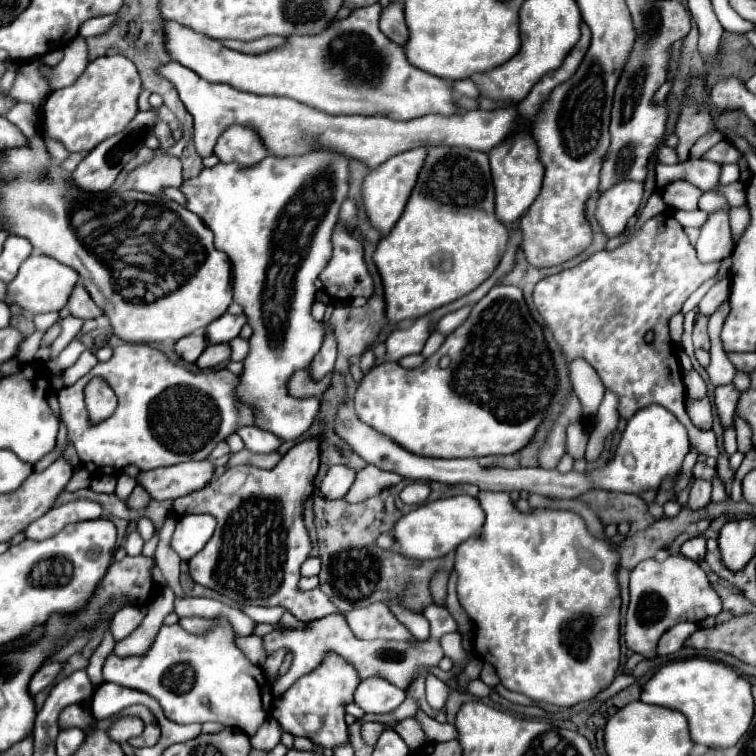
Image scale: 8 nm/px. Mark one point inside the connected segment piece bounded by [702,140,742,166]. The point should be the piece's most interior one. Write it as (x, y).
(723, 153)

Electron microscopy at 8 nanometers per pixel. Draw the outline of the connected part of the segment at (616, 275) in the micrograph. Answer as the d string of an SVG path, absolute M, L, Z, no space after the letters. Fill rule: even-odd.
M658 214L650 218L642 230L632 236L626 244L622 244L616 250L602 250L590 256L588 260L580 262L574 268L566 268L558 274L542 278L534 288L534 306L542 314L546 326L552 330L556 342L562 346L568 362L574 358L584 358L588 364L594 366L594 370L600 374L600 380L608 390L618 394L620 406L618 412L622 418L632 418L638 410L660 404L666 410L670 410L688 430L690 444L698 448L702 456L718 458L718 446L714 432L702 432L698 430L684 408L686 390L682 382L682 368L674 352L670 352L668 342L668 318L676 312L680 312L684 300L710 276L716 276L720 268L720 262L702 264L696 258L696 250L690 244L682 224L668 214ZM646 330L654 330L654 342L646 344L644 334Z

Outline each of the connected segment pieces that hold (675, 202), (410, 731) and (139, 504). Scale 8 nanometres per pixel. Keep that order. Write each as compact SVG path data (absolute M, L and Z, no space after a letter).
M682 180L668 184L662 192L664 202L676 210L696 210L700 196L702 196L700 188L688 184L688 182L682 182Z
M406 718L404 722L396 724L396 730L406 738L406 744L410 750L416 750L426 742L426 734L418 722L418 718Z
M136 486L134 492L126 498L126 506L132 510L142 510L148 506L148 502L150 502L150 496L146 494L146 490L142 486Z

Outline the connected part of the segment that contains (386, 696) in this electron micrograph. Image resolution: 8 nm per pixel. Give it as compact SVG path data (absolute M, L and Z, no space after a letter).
M382 678L362 680L354 692L354 702L370 714L388 714L394 712L406 698L406 692L390 686Z

